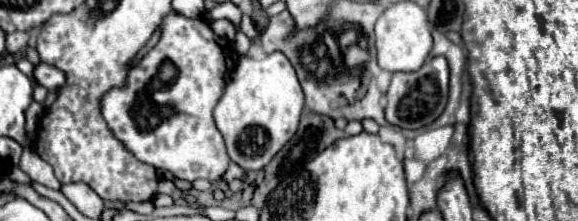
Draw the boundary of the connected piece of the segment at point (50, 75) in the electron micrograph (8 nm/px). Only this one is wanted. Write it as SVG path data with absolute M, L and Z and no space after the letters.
M40 63L38 67L34 67L34 77L48 91L62 87L66 83L66 73L54 65L48 65L48 63Z

